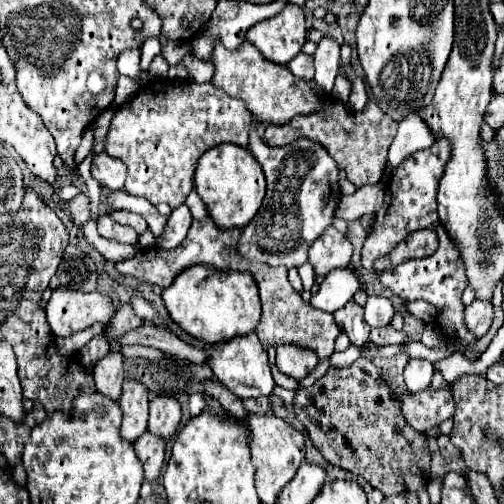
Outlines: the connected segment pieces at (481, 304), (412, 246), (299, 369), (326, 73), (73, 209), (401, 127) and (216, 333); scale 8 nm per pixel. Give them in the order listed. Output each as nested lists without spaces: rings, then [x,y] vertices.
[[[474,300],[470,306],[464,310],[466,314],[466,326],[480,338],[490,330],[490,324],[494,320],[494,304],[484,302],[484,300]]]
[[[418,230],[416,234],[408,234],[404,242],[398,242],[384,258],[378,258],[374,262],[376,270],[386,270],[392,266],[398,266],[400,262],[406,262],[410,258],[424,258],[430,256],[438,246],[436,234],[432,230]]]
[[[278,346],[276,352],[276,366],[280,372],[296,380],[306,378],[318,364],[316,354],[312,354],[312,350],[300,350],[300,346]]]
[[[324,36],[318,42],[318,50],[314,54],[314,66],[316,66],[314,80],[324,90],[328,90],[328,92],[334,86],[334,78],[336,78],[336,72],[338,72],[338,64],[340,64],[340,44],[334,38]]]
[[[84,192],[78,194],[74,200],[68,202],[68,212],[72,214],[74,222],[86,224],[90,220],[90,198]]]
[[[408,114],[398,124],[398,134],[394,136],[394,142],[388,150],[388,164],[398,168],[414,152],[426,150],[434,142],[436,138],[432,138],[432,132],[428,126],[424,126],[424,118],[420,118],[420,114]]]
[[[198,264],[180,272],[172,286],[164,288],[162,300],[172,320],[190,336],[204,344],[218,344],[236,336],[246,336],[256,330],[260,322],[260,296],[252,274],[234,270],[214,270]]]

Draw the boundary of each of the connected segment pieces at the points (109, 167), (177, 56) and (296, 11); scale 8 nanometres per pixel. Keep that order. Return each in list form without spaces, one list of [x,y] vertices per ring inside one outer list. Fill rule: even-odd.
[[[100,152],[94,156],[92,160],[92,176],[108,186],[108,188],[122,188],[124,180],[126,180],[126,166],[116,160],[116,158],[108,158],[106,152]]]
[[[168,42],[162,48],[162,56],[168,60],[168,64],[178,64],[188,54],[188,42]]]
[[[288,4],[280,14],[258,22],[246,34],[264,58],[274,64],[288,64],[306,42],[304,12],[296,4]]]

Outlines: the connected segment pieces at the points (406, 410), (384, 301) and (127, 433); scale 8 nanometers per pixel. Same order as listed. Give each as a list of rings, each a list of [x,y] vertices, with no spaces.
[[[382,378],[380,386],[388,386],[392,398],[400,404],[400,412],[404,414],[404,420],[418,432],[428,432],[432,428],[440,428],[440,424],[454,414],[454,398],[450,386],[432,388],[428,386],[422,392],[416,394],[398,394],[390,380]]]
[[[370,294],[364,306],[364,318],[370,324],[370,328],[378,328],[378,326],[388,326],[390,320],[394,316],[394,306],[386,296],[376,296]]]
[[[126,380],[120,394],[120,408],[124,412],[120,434],[122,438],[134,442],[148,422],[148,388],[138,380]]]

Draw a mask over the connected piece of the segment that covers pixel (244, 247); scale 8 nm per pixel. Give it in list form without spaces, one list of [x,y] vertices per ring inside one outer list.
[[[254,126],[248,148],[260,162],[268,188],[262,208],[242,230],[238,252],[248,260],[266,262],[270,266],[298,268],[308,260],[310,244],[332,224],[334,210],[340,202],[338,166],[320,142],[298,138],[292,146],[272,148],[258,138]]]

